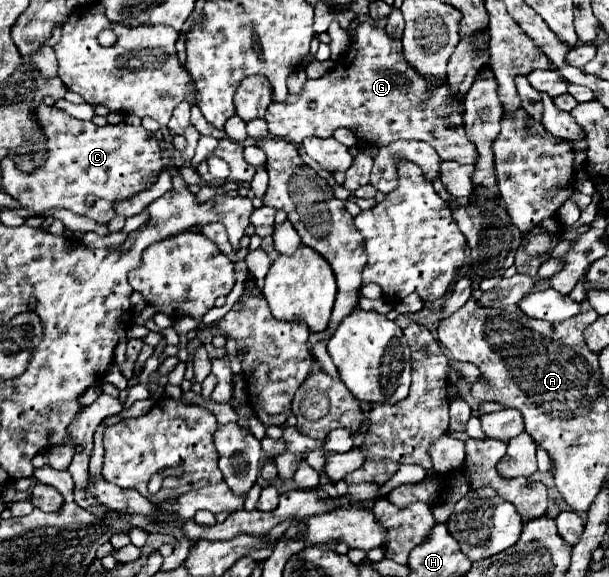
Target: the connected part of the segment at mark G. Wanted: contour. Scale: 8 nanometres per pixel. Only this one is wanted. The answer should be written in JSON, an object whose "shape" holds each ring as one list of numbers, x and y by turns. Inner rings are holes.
{"shape":[[372,24,356,28,356,38,336,68,318,80,306,80,300,94,288,94,284,102,272,102,264,118,270,136,294,144,300,144,308,136,330,138,336,128,348,128,356,138,378,148,400,138,414,138,428,142,442,160,474,164,478,158,476,148,466,138,460,106,448,94,448,86,440,80,436,80,436,86,432,86,432,80,426,82,406,64,400,40,390,38,382,28,374,28],[424,94,430,94,430,100,420,106,420,96],[314,100,316,108,310,110,308,102]]}

